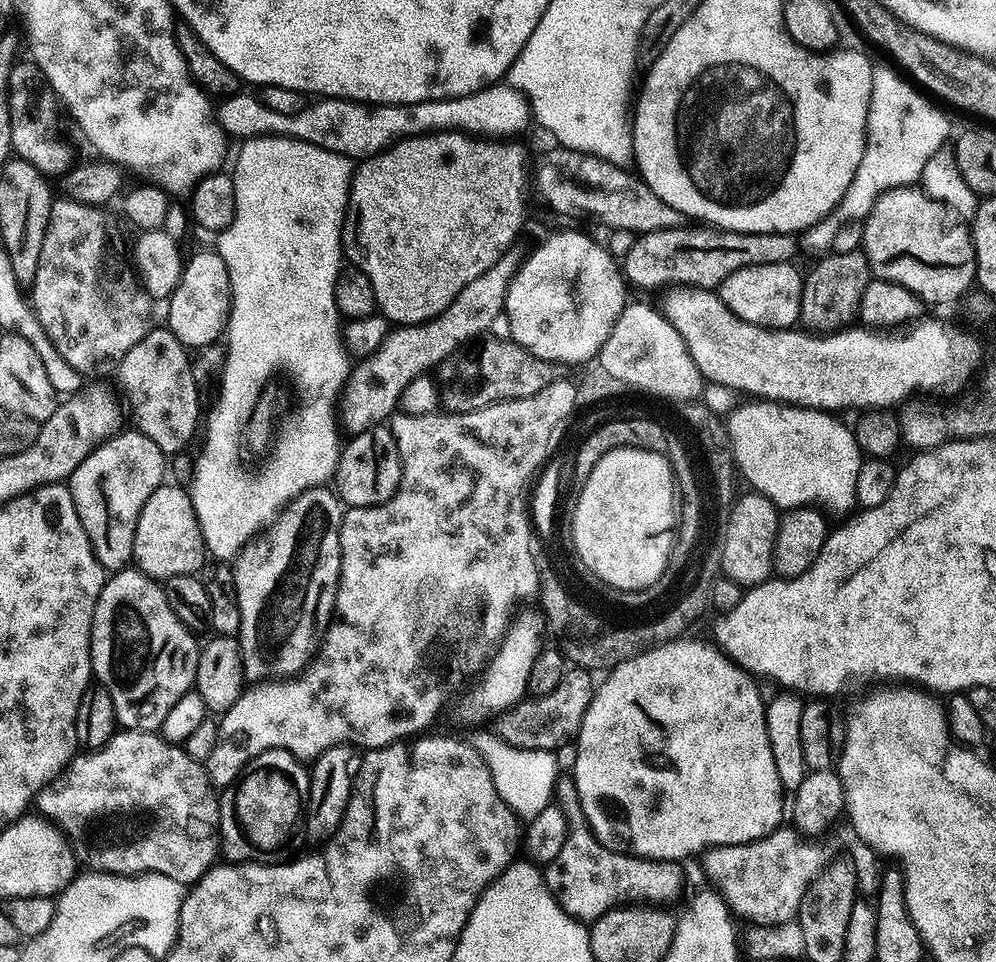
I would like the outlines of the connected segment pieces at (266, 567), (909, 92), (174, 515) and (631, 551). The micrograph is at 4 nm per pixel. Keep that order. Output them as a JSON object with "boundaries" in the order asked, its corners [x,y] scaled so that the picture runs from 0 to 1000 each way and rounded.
{"boundaries":[[[[322,505],[312,507],[296,517],[285,528],[284,532],[275,541],[264,558],[265,565],[254,563],[246,567],[240,578],[236,579],[233,596],[235,597],[235,609],[239,622],[239,634],[243,638],[241,648],[241,675],[245,685],[245,706],[249,709],[281,709],[286,705],[296,705],[308,695],[315,683],[320,679],[321,666],[330,649],[334,648],[337,634],[337,615],[341,612],[341,548],[345,542],[346,529],[343,521],[332,506]]],[[[881,75],[879,94],[876,112],[871,115],[871,143],[867,147],[865,168],[861,168],[861,177],[857,177],[857,189],[849,193],[845,210],[828,229],[822,229],[816,237],[802,242],[802,261],[812,262],[816,268],[826,267],[834,259],[844,238],[866,231],[886,202],[919,192],[930,168],[953,149],[949,113],[939,112],[935,108],[937,105],[919,86],[909,91],[895,75]]],[[[166,501],[151,514],[139,538],[135,555],[134,587],[153,602],[164,605],[181,597],[195,597],[207,582],[205,561],[194,532],[192,515]]],[[[621,466],[600,476],[592,497],[580,509],[575,534],[575,563],[580,576],[612,610],[643,614],[669,593],[681,545],[681,510],[676,483],[666,470]]]]}

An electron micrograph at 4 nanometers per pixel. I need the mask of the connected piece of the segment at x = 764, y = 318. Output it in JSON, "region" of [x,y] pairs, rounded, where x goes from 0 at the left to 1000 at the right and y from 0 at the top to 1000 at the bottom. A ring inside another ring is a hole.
{"region":[[[798,273],[766,274],[737,281],[721,300],[723,312],[741,331],[766,341],[794,341],[804,332],[808,288]],[[799,333],[799,334],[798,334]]]}

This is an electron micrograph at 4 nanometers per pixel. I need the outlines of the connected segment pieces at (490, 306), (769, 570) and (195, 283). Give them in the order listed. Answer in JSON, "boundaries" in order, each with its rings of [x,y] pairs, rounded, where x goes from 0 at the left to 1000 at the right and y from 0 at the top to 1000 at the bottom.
{"boundaries":[[[[514,260],[507,262],[504,268],[500,268],[500,272],[496,272],[496,277],[492,277],[492,281],[488,281],[488,285],[480,285],[480,289],[476,289],[476,293],[472,293],[472,297],[464,297],[464,301],[460,301],[460,310],[456,310],[456,314],[452,314],[452,318],[448,318],[448,322],[444,322],[444,326],[423,337],[395,340],[381,364],[364,371],[354,381],[343,409],[343,441],[348,448],[350,445],[350,450],[366,449],[369,445],[385,442],[399,427],[408,401],[412,401],[412,397],[416,397],[416,393],[433,388],[435,386],[433,383],[441,384],[447,375],[465,363],[462,362],[465,358],[473,359],[475,356],[481,354],[493,342],[496,331],[500,331],[500,326],[506,323],[506,311],[510,305],[514,286],[522,277],[523,267],[517,266],[516,263],[517,261]]],[[[756,509],[749,511],[747,517],[744,515],[737,523],[735,548],[732,549],[731,555],[731,569],[725,583],[726,598],[732,599],[735,604],[744,609],[763,607],[776,598],[777,587],[779,585],[779,560],[783,551],[784,537],[784,533],[781,531],[779,525],[773,522],[773,518],[769,518],[763,511]]],[[[216,260],[197,262],[188,267],[185,284],[179,297],[167,313],[169,333],[167,340],[190,364],[201,363],[208,358],[220,354],[229,340],[229,328],[233,325],[233,298],[227,272]]]]}

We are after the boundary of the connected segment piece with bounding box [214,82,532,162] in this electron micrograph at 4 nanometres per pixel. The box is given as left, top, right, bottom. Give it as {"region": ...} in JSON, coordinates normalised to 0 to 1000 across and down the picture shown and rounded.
{"region":[[[506,85],[487,89],[476,98],[459,100],[456,104],[415,108],[370,108],[364,104],[317,102],[299,114],[299,119],[279,119],[279,114],[271,114],[260,99],[248,100],[247,96],[242,94],[235,100],[224,101],[216,113],[217,128],[230,142],[238,141],[238,147],[244,148],[254,141],[290,141],[349,162],[354,168],[379,162],[401,146],[422,141],[425,137],[463,135],[492,143],[510,143],[524,136],[534,125],[530,104]]]}

